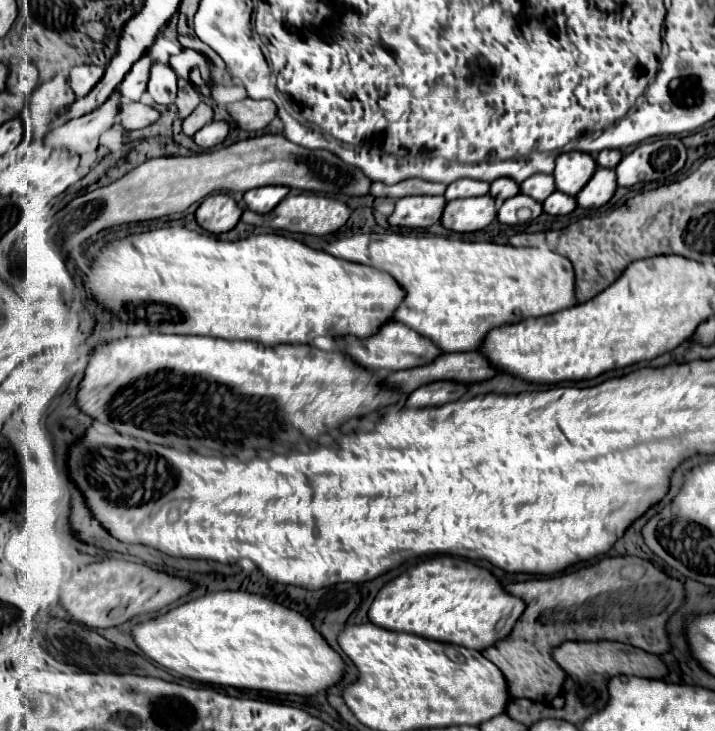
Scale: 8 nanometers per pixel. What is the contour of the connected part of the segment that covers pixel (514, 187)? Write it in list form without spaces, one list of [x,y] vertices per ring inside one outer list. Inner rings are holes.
[[[504,177],[504,179],[492,181],[492,185],[490,185],[490,195],[498,201],[506,201],[506,199],[518,195],[518,193],[520,193],[520,185],[514,179]]]

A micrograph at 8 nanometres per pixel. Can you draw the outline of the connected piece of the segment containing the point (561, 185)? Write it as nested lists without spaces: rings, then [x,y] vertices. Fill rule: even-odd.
[[[582,151],[562,153],[556,159],[556,169],[554,169],[556,189],[568,195],[576,195],[590,181],[596,167],[598,163],[590,153]]]

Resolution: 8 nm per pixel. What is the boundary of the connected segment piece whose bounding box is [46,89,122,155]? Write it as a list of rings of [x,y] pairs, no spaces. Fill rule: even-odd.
[[[116,89],[110,99],[100,105],[96,111],[72,119],[62,127],[52,127],[46,135],[48,147],[66,147],[66,149],[76,149],[80,155],[94,155],[98,147],[98,139],[104,131],[108,131],[116,123],[116,115],[120,111],[120,101],[122,95]]]

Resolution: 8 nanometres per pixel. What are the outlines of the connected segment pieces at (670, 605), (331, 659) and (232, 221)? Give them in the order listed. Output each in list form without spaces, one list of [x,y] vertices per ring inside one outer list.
[[[632,555],[606,557],[592,567],[586,567],[586,569],[580,569],[574,573],[566,573],[566,575],[546,577],[542,581],[532,579],[532,581],[524,581],[524,583],[512,583],[506,587],[506,591],[524,599],[526,611],[518,619],[514,631],[506,639],[498,641],[494,647],[486,649],[484,655],[486,655],[486,659],[490,659],[492,663],[496,663],[502,669],[506,681],[508,681],[508,687],[510,687],[510,695],[514,699],[526,697],[526,699],[540,701],[540,703],[548,703],[548,697],[550,697],[550,701],[554,697],[558,697],[562,693],[562,685],[564,685],[564,677],[566,677],[564,669],[554,661],[550,649],[562,645],[564,641],[608,639],[608,641],[628,643],[628,645],[640,647],[640,649],[644,649],[648,653],[656,653],[656,655],[668,653],[672,649],[670,637],[666,631],[668,619],[672,617],[672,613],[676,613],[686,603],[684,585],[678,579],[668,577],[664,571],[654,567],[650,561],[632,557]]]
[[[246,591],[206,593],[156,619],[136,625],[134,639],[138,647],[160,667],[166,667],[170,671],[180,673],[184,678],[200,683],[214,683],[238,689],[294,693],[302,697],[312,697],[340,683],[346,671],[344,659],[326,643],[326,639],[314,629],[314,625],[304,615],[276,601]]]
[[[216,193],[200,203],[200,207],[196,209],[196,223],[204,231],[220,235],[230,231],[240,221],[240,215],[242,211],[238,209],[236,201],[230,195]]]

